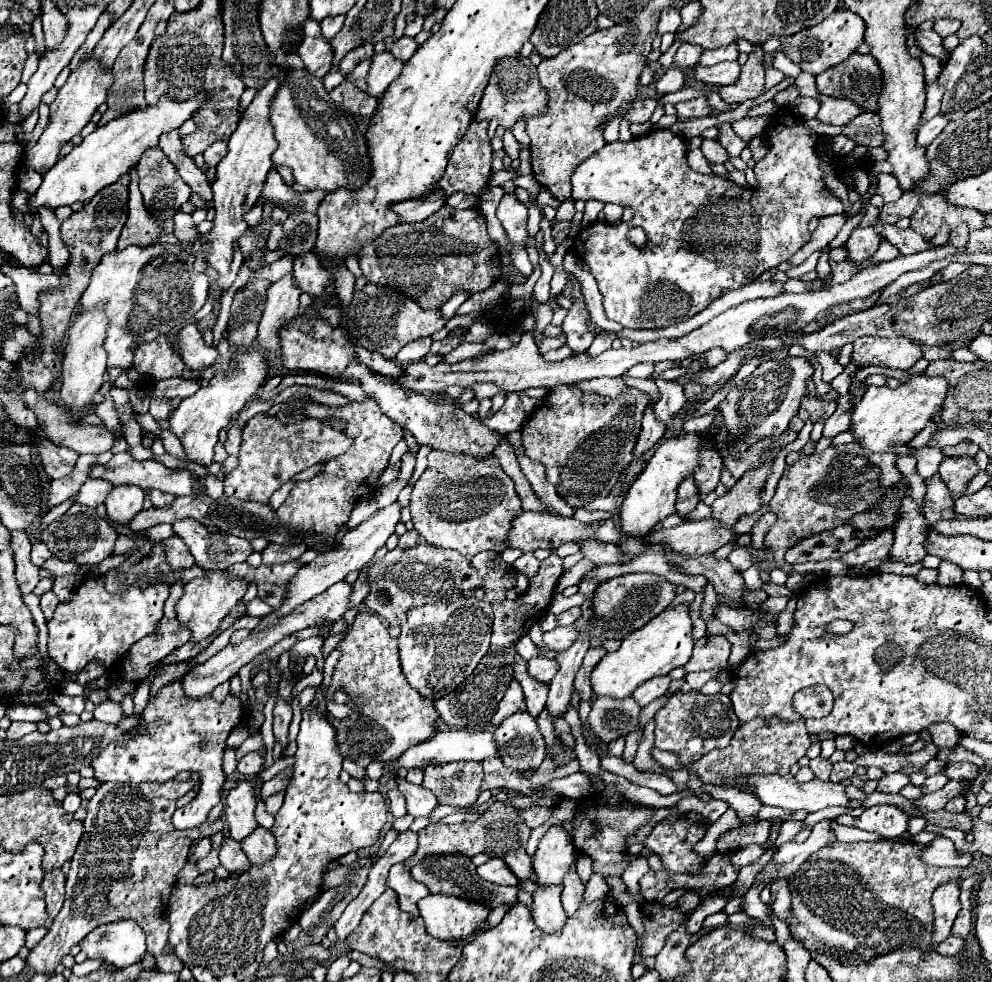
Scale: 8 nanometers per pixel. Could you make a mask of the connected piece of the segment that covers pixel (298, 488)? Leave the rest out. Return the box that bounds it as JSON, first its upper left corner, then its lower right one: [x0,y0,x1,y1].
[278,400,404,548]

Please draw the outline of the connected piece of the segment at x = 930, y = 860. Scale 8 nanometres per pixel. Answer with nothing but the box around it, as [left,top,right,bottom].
[922,836,974,866]

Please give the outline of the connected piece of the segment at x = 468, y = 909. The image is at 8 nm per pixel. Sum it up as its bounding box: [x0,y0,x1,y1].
[418,894,490,940]

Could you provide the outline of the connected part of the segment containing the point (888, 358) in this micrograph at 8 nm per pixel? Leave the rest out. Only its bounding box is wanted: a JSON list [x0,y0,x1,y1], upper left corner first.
[852,336,922,370]

